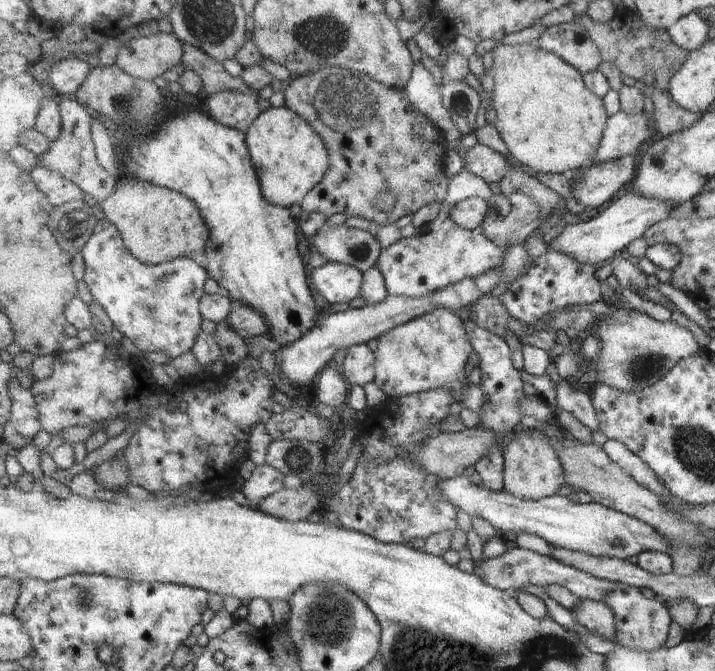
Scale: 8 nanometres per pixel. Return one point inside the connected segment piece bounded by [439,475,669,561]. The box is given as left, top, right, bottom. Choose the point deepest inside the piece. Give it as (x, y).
(591, 528)

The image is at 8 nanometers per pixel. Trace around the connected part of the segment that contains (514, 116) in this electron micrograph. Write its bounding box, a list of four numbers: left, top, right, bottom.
[489,42,609,175]

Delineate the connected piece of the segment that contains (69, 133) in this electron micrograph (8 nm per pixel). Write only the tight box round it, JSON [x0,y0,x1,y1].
[39,99,118,201]

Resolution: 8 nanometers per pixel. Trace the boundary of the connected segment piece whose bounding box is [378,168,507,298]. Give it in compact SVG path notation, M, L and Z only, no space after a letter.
M468 168L451 178L447 198L440 204L439 218L426 223L412 237L399 240L397 244L382 248L378 268L383 274L389 295L421 298L439 290L445 290L465 278L477 278L493 270L502 268L507 248L495 244L486 235L481 226L466 229L451 218L451 208L460 200L484 196L487 200L493 196L489 182L471 172Z

